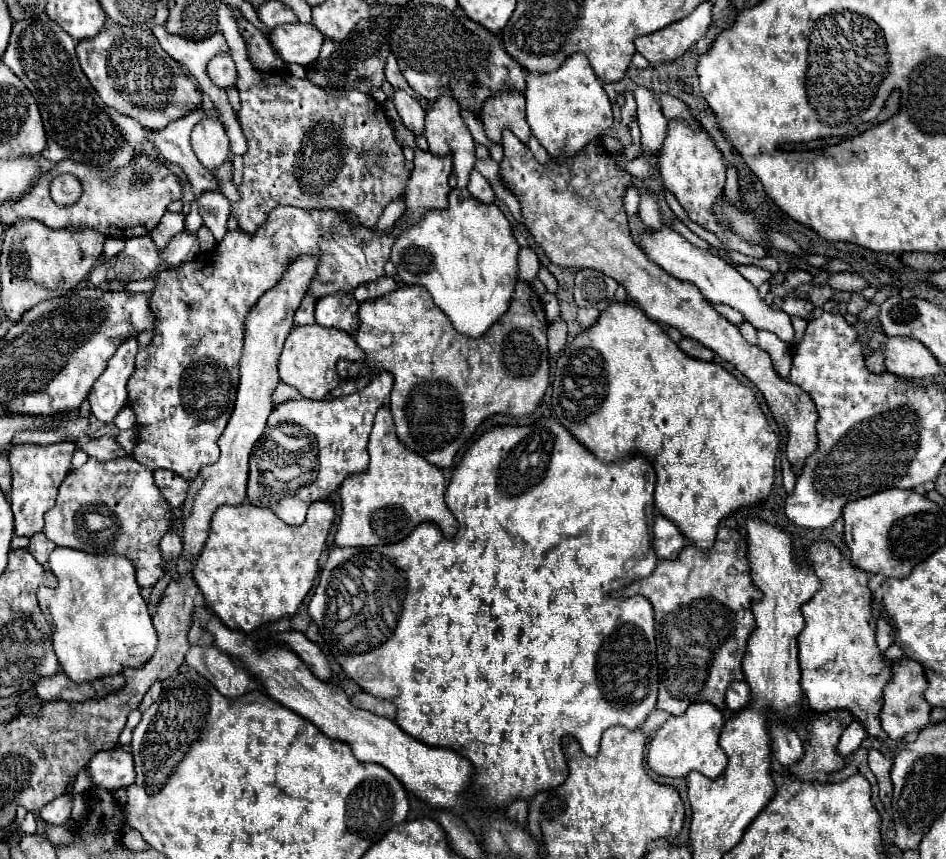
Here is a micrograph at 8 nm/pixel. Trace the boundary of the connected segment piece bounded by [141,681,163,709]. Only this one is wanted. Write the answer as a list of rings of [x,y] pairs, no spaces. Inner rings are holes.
[[[155,681],[155,683],[151,685],[151,689],[145,693],[145,697],[143,697],[143,701],[141,701],[141,709],[147,709],[147,705],[151,705],[151,703],[161,695],[161,691],[163,691],[163,681]]]

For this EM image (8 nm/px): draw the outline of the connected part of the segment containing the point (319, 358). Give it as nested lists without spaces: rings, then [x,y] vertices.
[[[317,323],[303,325],[303,327],[299,325],[291,329],[285,341],[285,347],[279,359],[279,377],[283,383],[295,387],[301,393],[301,397],[321,401],[339,385],[339,373],[335,369],[337,361],[339,359],[357,361],[363,357],[365,357],[363,351],[357,347],[357,343],[349,333],[343,333],[341,329],[335,329],[335,327],[323,327]]]

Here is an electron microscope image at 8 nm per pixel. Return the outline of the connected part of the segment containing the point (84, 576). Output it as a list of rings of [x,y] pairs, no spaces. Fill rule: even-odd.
[[[57,547],[49,569],[59,579],[55,589],[41,587],[37,601],[53,629],[53,647],[61,669],[75,683],[121,673],[123,667],[143,665],[157,649],[157,635],[149,607],[139,593],[135,567],[127,557],[91,555],[79,549]]]

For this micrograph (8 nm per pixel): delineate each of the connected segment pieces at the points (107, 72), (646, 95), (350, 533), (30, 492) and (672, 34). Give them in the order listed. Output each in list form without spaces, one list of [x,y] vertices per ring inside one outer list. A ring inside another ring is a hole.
[[[103,27],[99,35],[77,43],[77,59],[103,103],[121,115],[137,119],[147,129],[161,129],[201,103],[197,85],[185,75],[183,67],[161,49],[149,29]]]
[[[635,85],[633,95],[637,101],[637,121],[641,127],[641,145],[647,153],[655,155],[663,145],[667,119],[663,117],[657,99],[647,87]]]
[[[381,407],[375,415],[375,423],[373,423],[371,439],[369,439],[369,455],[371,455],[369,469],[365,469],[363,473],[349,475],[339,489],[341,501],[343,501],[343,511],[341,511],[341,521],[339,521],[337,533],[335,533],[337,547],[371,547],[371,545],[397,543],[397,541],[405,539],[423,521],[437,523],[447,537],[453,537],[457,533],[457,521],[445,503],[447,483],[445,483],[441,469],[431,465],[427,459],[419,457],[417,453],[411,453],[411,449],[407,449],[399,441],[389,407]]]
[[[53,443],[53,445],[15,445],[9,451],[13,469],[11,483],[11,507],[15,513],[15,535],[33,537],[43,529],[43,515],[55,505],[57,489],[71,471],[75,443]]]
[[[705,1],[681,21],[675,21],[651,35],[637,37],[635,49],[651,65],[675,61],[689,49],[689,45],[705,37],[709,23],[711,23],[711,1]]]

